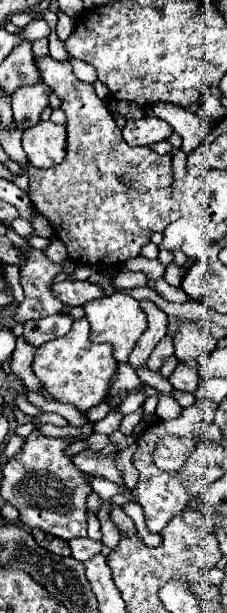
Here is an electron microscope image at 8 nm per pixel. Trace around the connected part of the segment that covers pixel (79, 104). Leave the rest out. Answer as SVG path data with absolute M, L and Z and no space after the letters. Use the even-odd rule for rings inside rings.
M51 56L35 58L41 80L51 86L51 90L61 98L63 112L67 114L67 158L61 166L53 170L39 170L29 166L29 198L35 208L47 216L59 240L65 242L69 258L77 264L89 266L123 266L127 260L139 256L141 248L149 244L149 236L157 230L165 230L175 218L171 218L171 154L159 156L149 146L133 148L129 146L103 100L97 98L91 84L81 82L69 62L59 62ZM121 174L133 182L133 186L125 186L121 182Z

